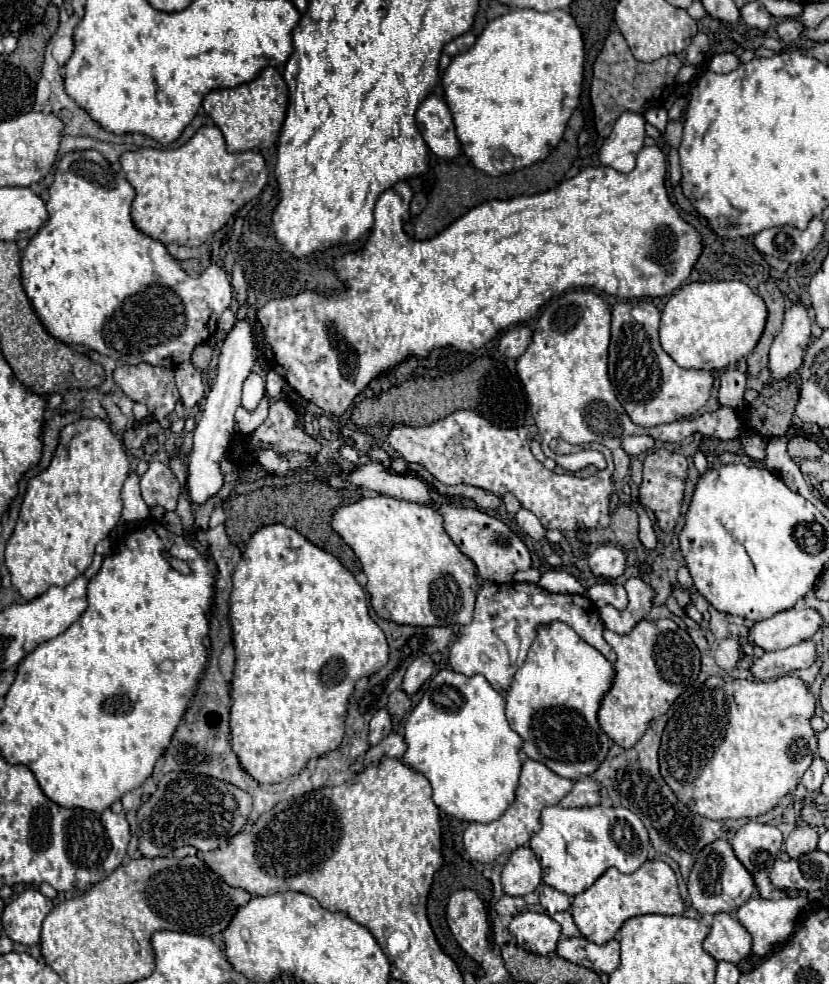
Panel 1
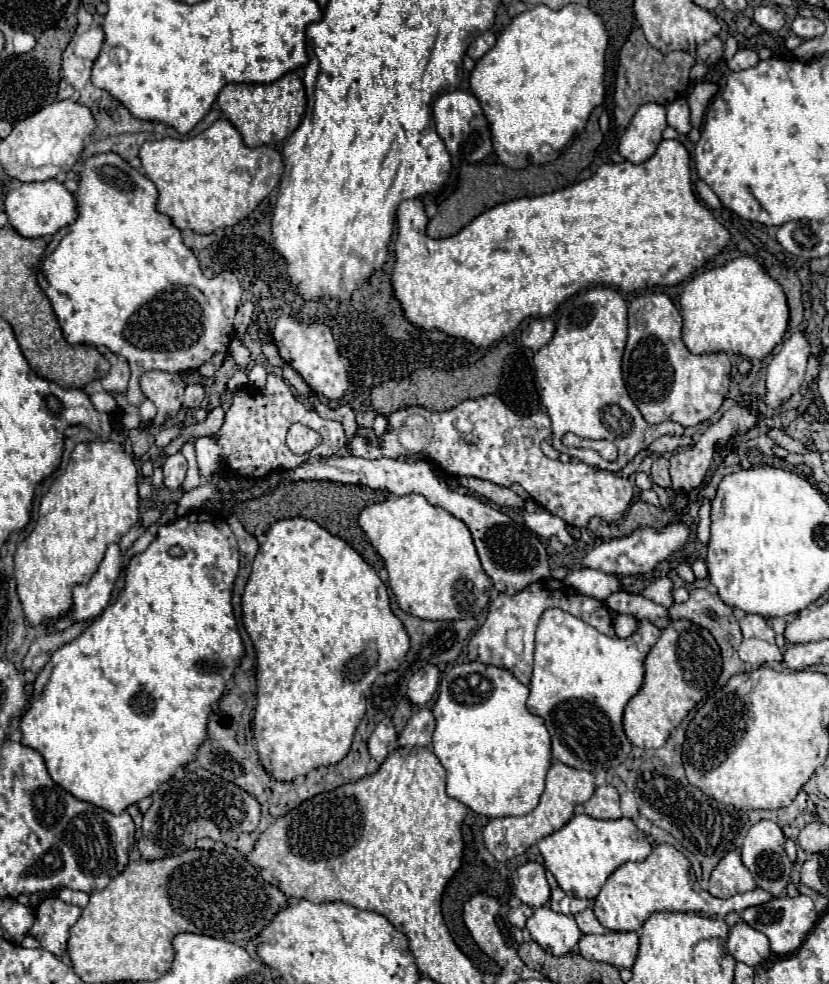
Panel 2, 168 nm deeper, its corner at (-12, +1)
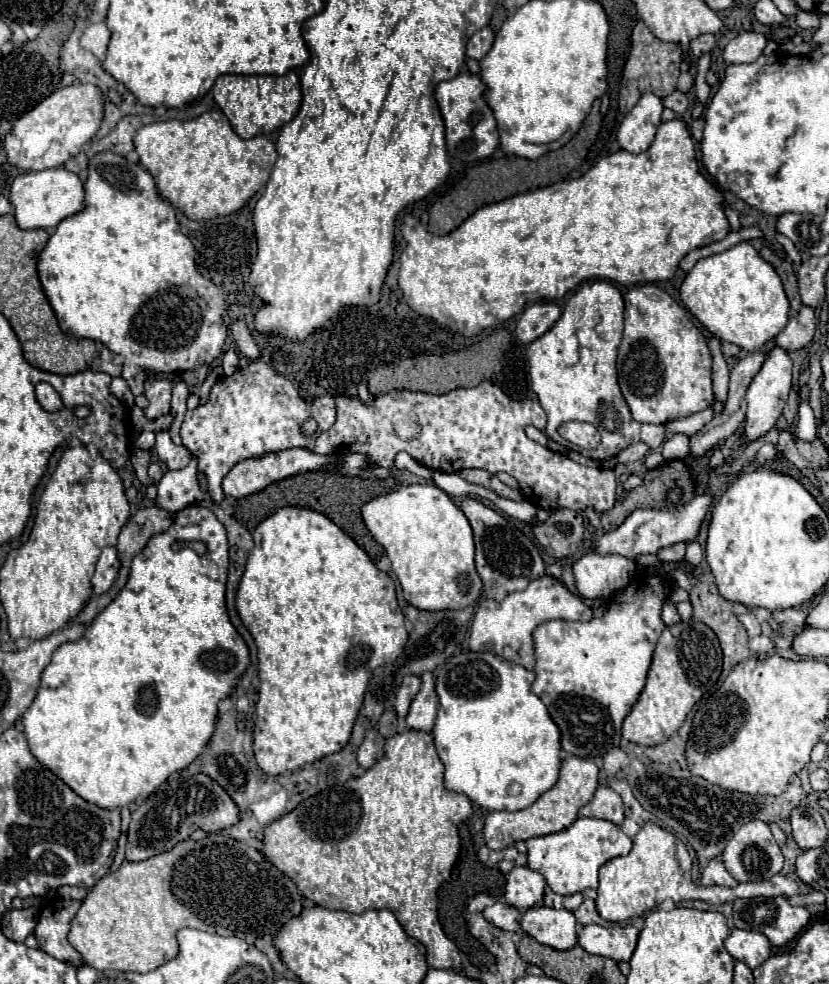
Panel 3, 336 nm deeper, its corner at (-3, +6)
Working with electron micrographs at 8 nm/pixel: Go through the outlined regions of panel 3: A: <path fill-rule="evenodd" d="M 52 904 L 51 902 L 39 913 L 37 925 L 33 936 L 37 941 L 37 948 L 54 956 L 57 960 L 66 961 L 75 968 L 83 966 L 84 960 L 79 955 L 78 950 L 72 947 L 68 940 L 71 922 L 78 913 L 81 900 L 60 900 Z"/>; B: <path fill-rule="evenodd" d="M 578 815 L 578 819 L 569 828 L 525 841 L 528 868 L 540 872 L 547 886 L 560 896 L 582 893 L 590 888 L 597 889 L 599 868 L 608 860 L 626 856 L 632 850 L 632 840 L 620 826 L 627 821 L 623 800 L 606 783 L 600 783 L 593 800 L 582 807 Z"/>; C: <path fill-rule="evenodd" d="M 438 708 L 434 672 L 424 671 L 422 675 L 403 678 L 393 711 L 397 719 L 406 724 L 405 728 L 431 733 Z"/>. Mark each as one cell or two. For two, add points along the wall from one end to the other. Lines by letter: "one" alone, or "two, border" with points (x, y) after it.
A: one
B: two, border (579, 817), (591, 816), (607, 819), (619, 826)
C: two, border (421, 675), (418, 691), (411, 700), (405, 718), (402, 720)

